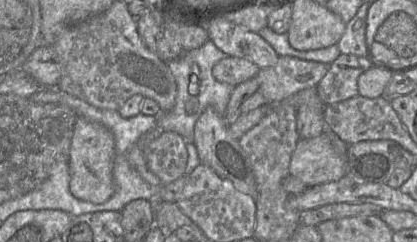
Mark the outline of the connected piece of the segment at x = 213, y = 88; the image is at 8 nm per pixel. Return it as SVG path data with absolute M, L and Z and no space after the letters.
M208 40L201 47L187 52L178 59L167 62L168 68L172 72L176 81L177 95L175 105L170 111L160 111L159 114L155 115L156 127L160 131L176 132L184 137L186 142L193 142L195 124L199 116L207 106L212 106L219 115L225 115L231 93L234 90L235 86L217 81L212 74L212 68L217 62L227 56L228 55L218 49L212 41Z

